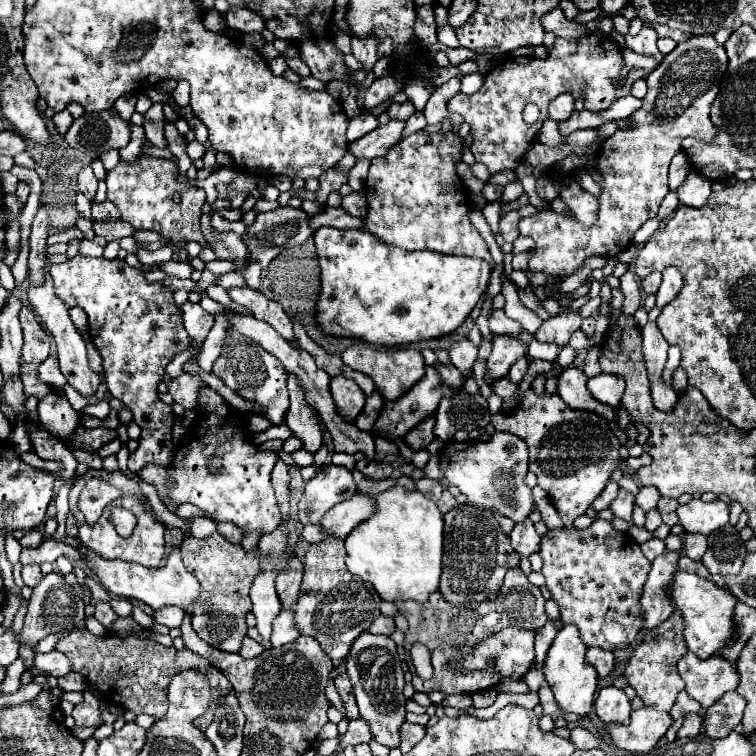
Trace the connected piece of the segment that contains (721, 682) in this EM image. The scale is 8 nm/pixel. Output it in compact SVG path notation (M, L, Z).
M686 652L678 660L678 674L686 682L686 692L698 700L704 708L712 706L718 696L738 686L738 672L722 656L710 656L706 660Z

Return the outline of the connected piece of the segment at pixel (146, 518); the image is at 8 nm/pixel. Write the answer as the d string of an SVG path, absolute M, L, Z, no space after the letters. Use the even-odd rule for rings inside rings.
M90 470L88 474L78 476L78 478L74 480L72 488L70 488L70 512L72 512L74 518L76 518L76 524L78 524L78 530L80 530L78 540L82 542L82 546L88 548L88 550L92 550L94 554L106 558L106 560L120 558L120 560L124 560L124 562L138 562L138 564L142 564L142 566L146 566L146 568L158 568L160 562L162 562L162 558L164 558L164 532L166 532L166 526L164 526L162 522L158 522L158 520L146 510L146 506L140 502L140 494L142 494L142 492L140 492L138 480L136 480L134 476L122 472L122 470L114 470L114 472L108 472L108 470ZM92 474L106 478L108 482L120 486L120 488L126 492L126 508L130 508L130 510L136 514L136 520L138 520L138 524L136 524L136 528L134 528L134 534L132 534L130 538L122 538L122 536L116 534L114 524L112 524L112 520L110 520L110 508L114 508L114 506L106 506L106 508L104 508L104 514L98 518L96 524L88 524L88 522L84 520L82 512L78 510L80 490L82 490L82 486L86 484L86 478L92 476Z

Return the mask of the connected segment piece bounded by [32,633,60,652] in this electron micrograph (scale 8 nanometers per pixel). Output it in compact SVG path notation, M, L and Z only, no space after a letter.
M59 633L50 634L45 637L44 640L40 640L36 646L32 646L32 650L34 650L34 652L50 652L55 649L58 640L60 640Z

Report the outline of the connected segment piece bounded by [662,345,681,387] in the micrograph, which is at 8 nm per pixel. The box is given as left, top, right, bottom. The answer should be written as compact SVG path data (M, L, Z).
M670 345L668 349L668 358L662 375L665 383L670 387L672 387L671 376L673 372L680 366L680 361L680 348L677 345Z

